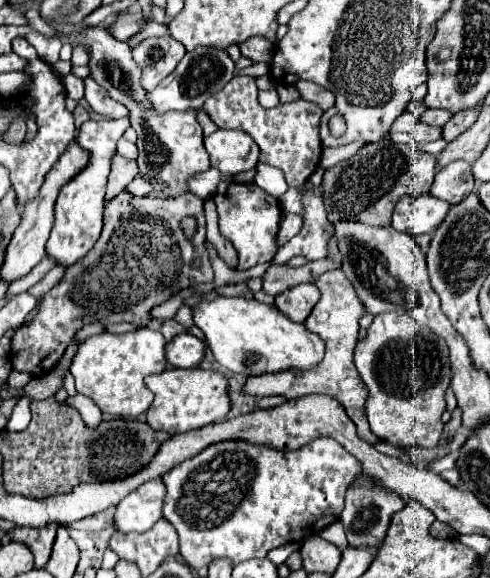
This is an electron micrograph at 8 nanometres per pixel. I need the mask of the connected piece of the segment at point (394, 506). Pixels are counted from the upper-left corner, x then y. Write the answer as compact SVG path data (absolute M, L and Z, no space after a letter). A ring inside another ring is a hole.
M358 478L356 480L356 488L350 488L346 492L346 508L344 512L340 514L340 520L344 524L344 532L348 536L348 544L358 548L358 546L368 546L368 548L376 548L384 542L384 536L386 536L386 528L390 524L390 518L394 512L398 512L400 508L404 508L404 498L386 490L384 486L372 482L372 480L364 480L364 478ZM368 488L380 488L380 492L368 492Z

